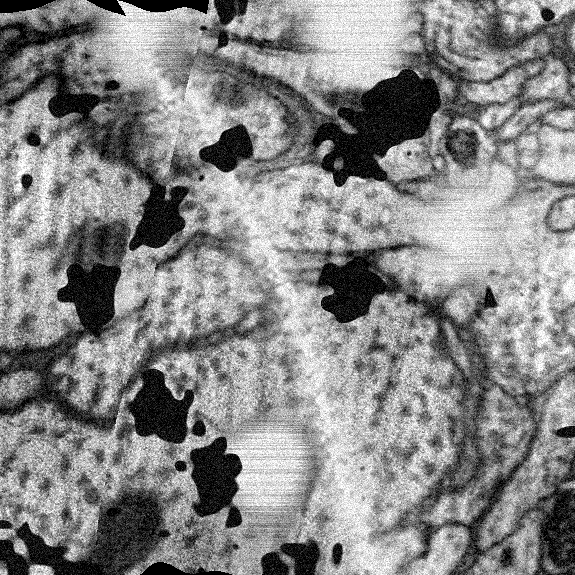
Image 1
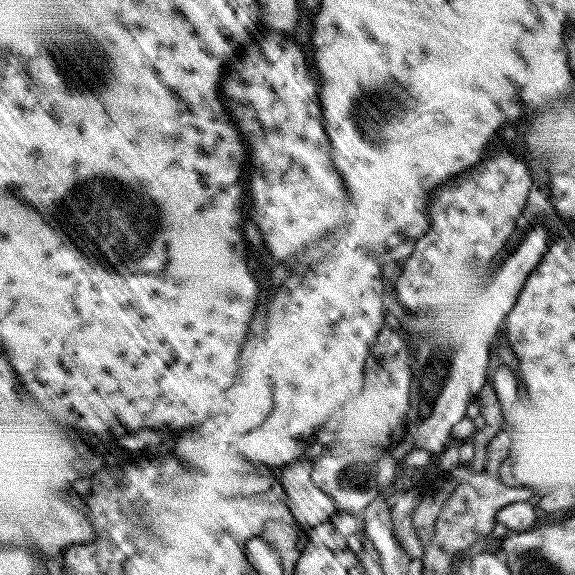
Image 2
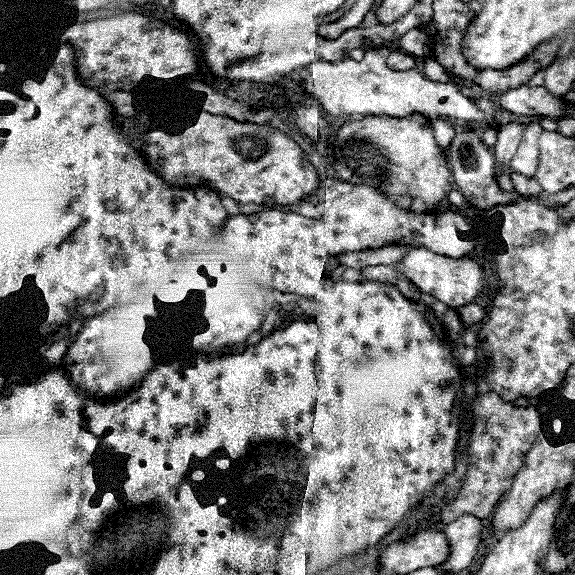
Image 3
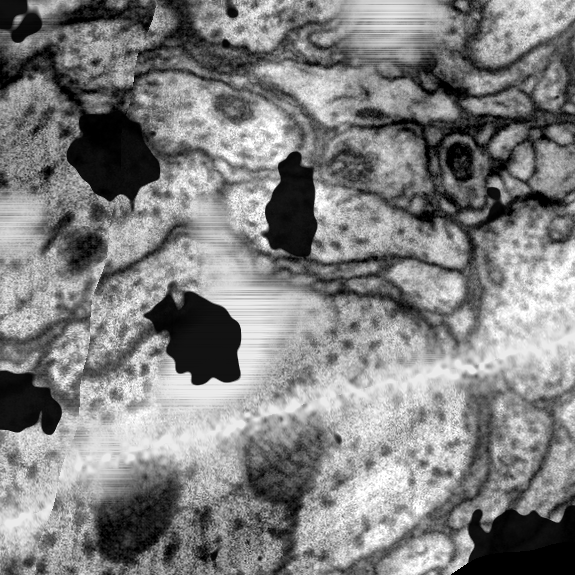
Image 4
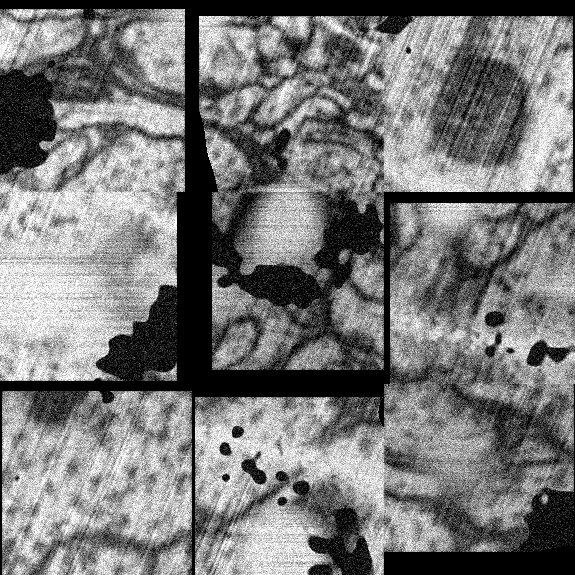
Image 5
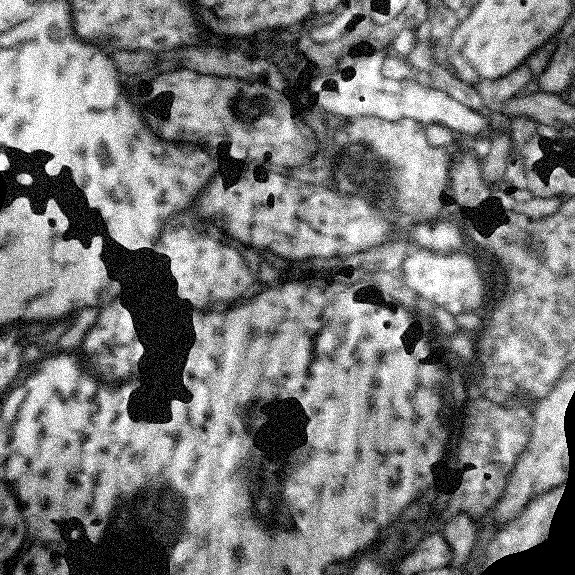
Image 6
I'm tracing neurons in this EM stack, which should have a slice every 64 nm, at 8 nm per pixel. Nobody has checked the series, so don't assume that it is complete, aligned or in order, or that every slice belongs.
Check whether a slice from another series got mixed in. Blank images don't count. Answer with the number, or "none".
none

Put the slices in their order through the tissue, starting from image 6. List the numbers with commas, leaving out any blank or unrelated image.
6, 3, 4, 1, 2, 5

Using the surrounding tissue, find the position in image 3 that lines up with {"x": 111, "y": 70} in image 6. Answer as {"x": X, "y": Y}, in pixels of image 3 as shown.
{"x": 121, "y": 109}

